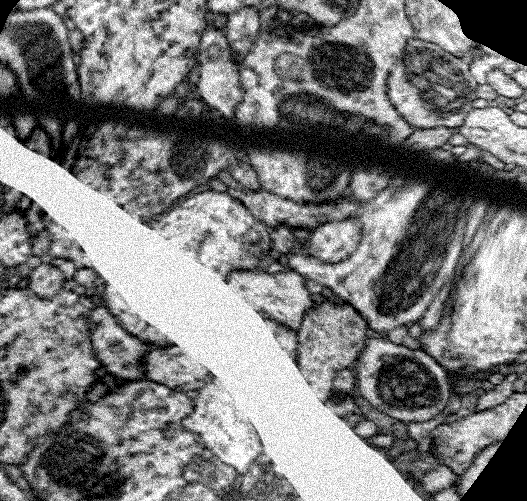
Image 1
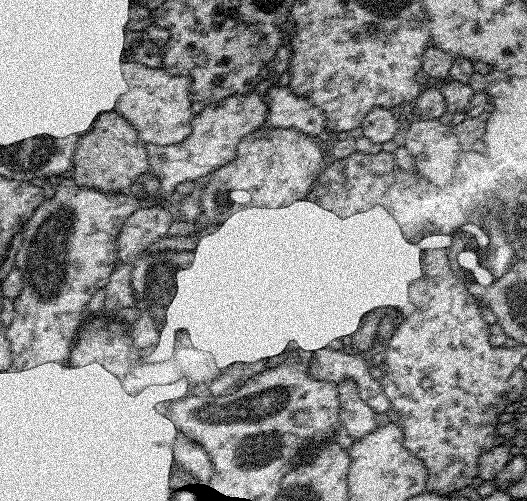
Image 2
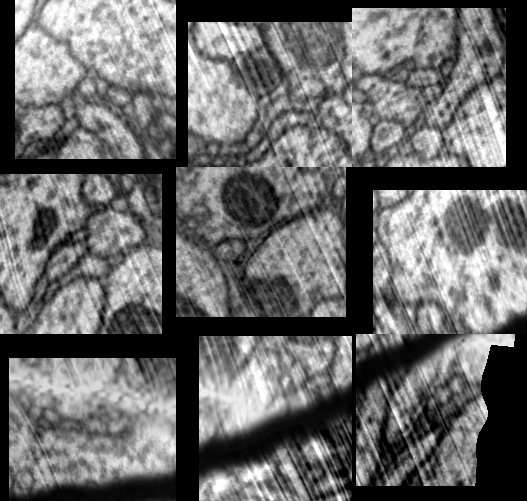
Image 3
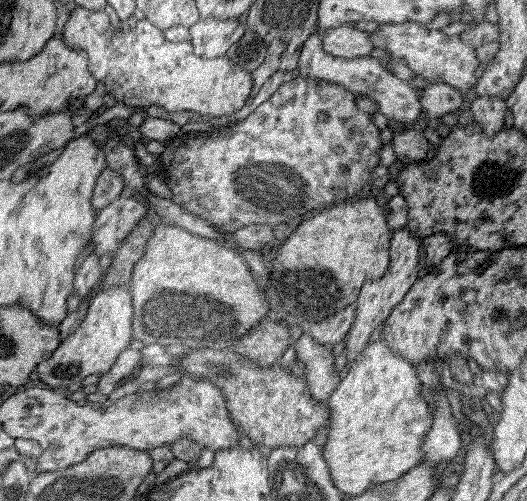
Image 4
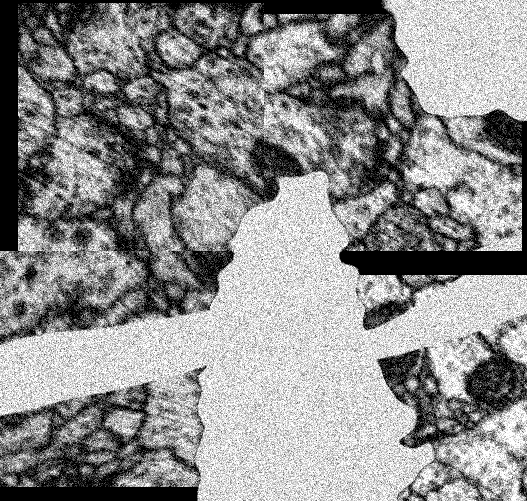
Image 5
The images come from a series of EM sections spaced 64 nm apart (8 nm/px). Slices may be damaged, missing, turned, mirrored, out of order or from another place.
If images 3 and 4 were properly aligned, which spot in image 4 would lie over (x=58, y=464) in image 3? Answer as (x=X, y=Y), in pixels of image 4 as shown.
(x=91, y=429)

